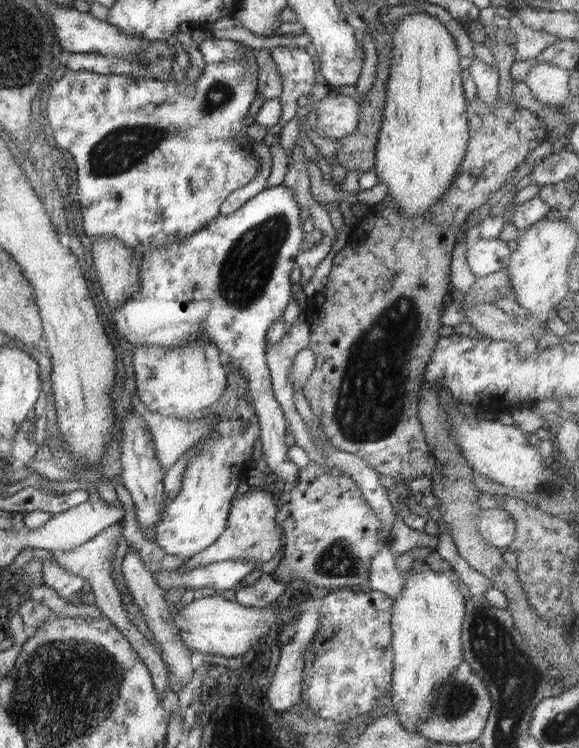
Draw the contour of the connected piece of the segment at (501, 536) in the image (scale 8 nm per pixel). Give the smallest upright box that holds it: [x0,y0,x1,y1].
[477,509,515,550]

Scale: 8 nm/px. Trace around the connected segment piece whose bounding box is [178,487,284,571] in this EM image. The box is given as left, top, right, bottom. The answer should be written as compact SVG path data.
M262 487L249 489L244 495L233 500L229 508L226 530L214 542L188 559L178 570L187 571L200 565L228 560L253 562L258 564L260 569L260 566L270 562L283 546L284 533L276 520L278 509L272 492Z

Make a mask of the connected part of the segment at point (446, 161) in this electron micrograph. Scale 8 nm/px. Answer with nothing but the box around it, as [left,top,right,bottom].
[375,12,469,219]

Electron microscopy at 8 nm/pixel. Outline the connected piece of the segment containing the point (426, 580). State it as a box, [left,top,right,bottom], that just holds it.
[391,564,466,732]

